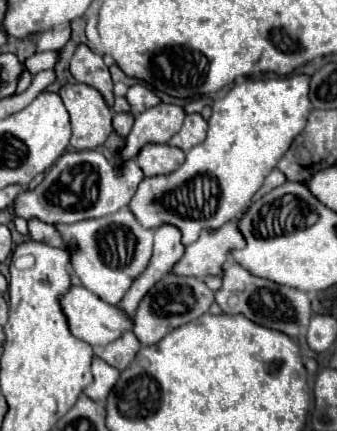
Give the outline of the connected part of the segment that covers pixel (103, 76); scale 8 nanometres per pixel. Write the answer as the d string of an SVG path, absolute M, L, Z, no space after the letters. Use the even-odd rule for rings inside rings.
M85 43L77 45L75 55L71 59L71 75L85 85L95 87L107 101L107 105L113 105L113 83L109 69L101 55L93 53Z

